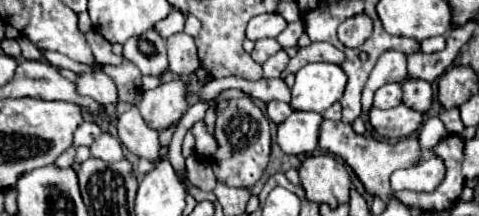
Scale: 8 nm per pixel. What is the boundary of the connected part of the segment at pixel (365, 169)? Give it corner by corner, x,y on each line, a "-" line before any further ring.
328,118
322,120
320,134
318,134
318,146
326,152
334,152
336,156
344,158
346,164
356,172
356,176
360,178
364,188
370,194
380,196
384,200
390,198
390,174
398,168
408,168
408,166
414,166
414,162
418,162
418,138
416,136
402,138
396,144
378,142
374,138
358,136
350,124
332,122

